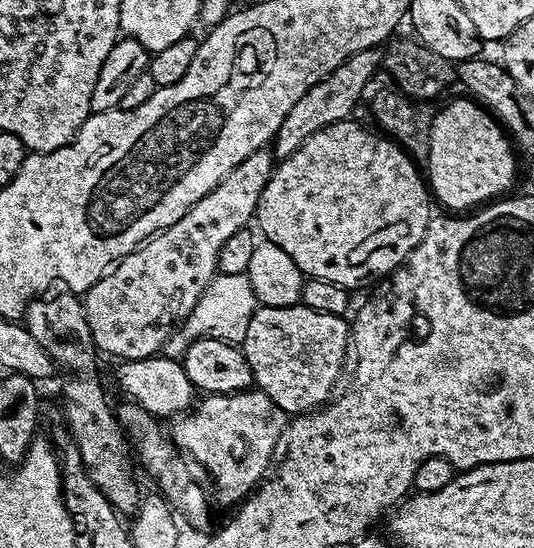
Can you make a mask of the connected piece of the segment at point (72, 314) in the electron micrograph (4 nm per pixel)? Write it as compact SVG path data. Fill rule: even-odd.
M72 292L60 293L54 298L49 298L50 296L34 298L25 309L23 324L27 328L27 332L31 332L31 336L35 336L35 341L43 348L47 348L47 356L51 356L60 369L62 366L65 370L93 370L97 366L99 351L93 339L91 328L87 324L84 301Z

